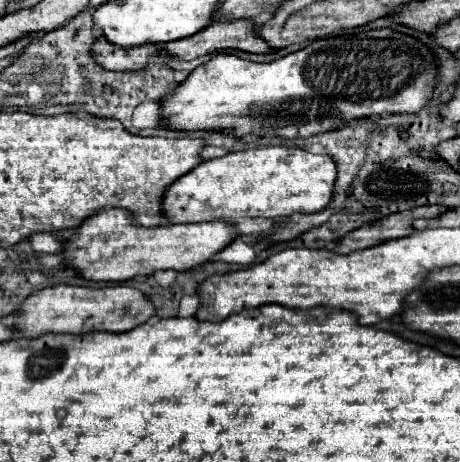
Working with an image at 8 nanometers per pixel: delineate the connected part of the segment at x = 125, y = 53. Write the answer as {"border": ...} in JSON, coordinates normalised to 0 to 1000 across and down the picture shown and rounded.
{"border":[[[213,80],[200,115],[204,128],[235,154],[278,154],[278,158],[309,158],[317,149],[317,132],[335,123],[348,108],[346,97],[322,95],[287,106],[261,106],[235,93],[226,80]]]}

